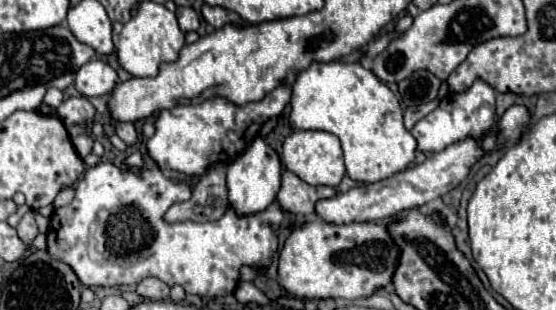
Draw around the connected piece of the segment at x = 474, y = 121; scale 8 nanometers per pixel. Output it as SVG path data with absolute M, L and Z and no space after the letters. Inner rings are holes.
M477 80L469 90L455 94L449 94L441 100L441 104L429 112L425 118L421 118L413 128L411 134L417 140L419 152L441 152L453 142L461 142L465 138L481 140L485 134L489 134L495 126L495 90L489 84L483 84L483 80Z

